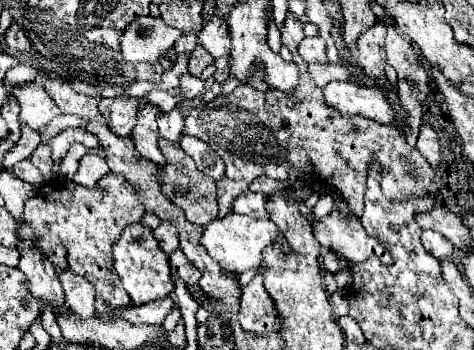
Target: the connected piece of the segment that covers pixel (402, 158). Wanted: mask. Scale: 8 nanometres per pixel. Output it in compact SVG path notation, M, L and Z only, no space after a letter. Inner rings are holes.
M287 16L287 20L283 22L279 32L281 32L283 46L287 46L291 50L293 60L299 66L301 82L295 88L295 92L293 94L279 94L277 90L259 92L249 84L239 84L231 94L217 96L207 104L199 102L185 118L183 134L195 136L195 138L201 138L203 142L207 142L223 158L225 176L231 180L245 180L251 184L255 178L259 178L263 174L273 180L287 180L289 172L295 168L299 172L299 180L303 178L305 182L311 184L311 178L313 178L321 186L321 190L339 194L359 218L363 214L365 180L369 174L367 168L373 162L379 162L379 166L381 166L381 174L383 174L381 190L383 190L385 198L395 200L395 202L405 202L405 200L417 198L417 196L435 198L439 194L439 190L443 188L443 178L437 174L437 170L433 170L427 164L427 158L417 148L407 144L405 132L397 126L395 128L383 126L383 124L377 124L377 122L371 122L371 120L359 118L359 116L341 116L337 110L331 110L323 100L323 90L313 84L313 80L307 72L307 64L301 62L301 58L299 58L297 44L305 36L301 22L295 16Z

